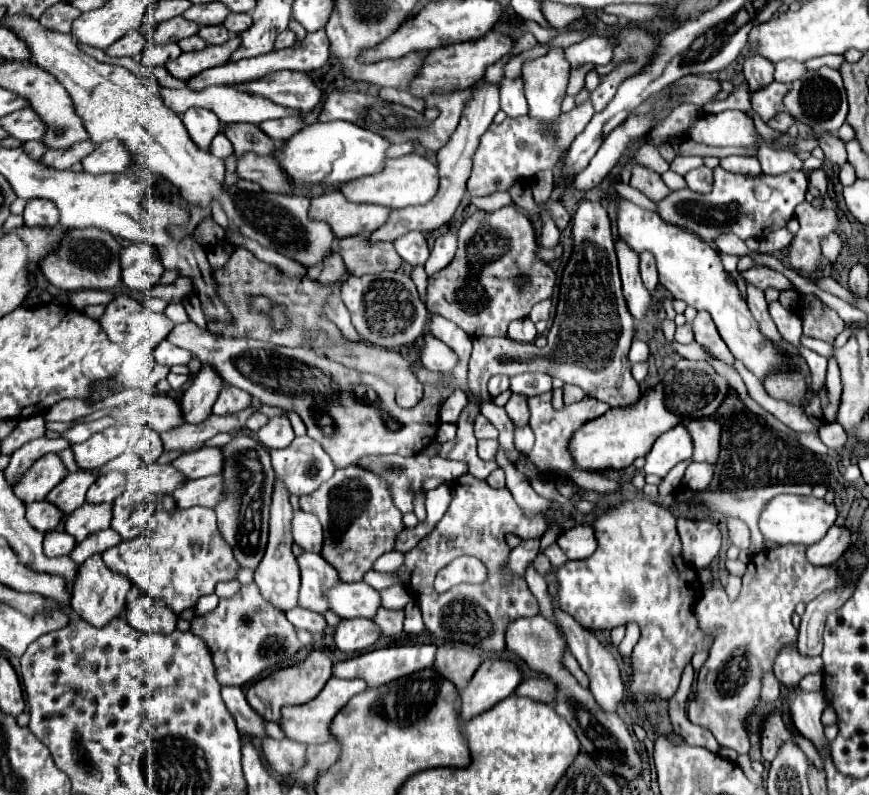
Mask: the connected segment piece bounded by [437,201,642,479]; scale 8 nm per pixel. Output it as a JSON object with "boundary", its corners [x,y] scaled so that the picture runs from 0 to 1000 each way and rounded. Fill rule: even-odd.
{"boundary":[[[670,253],[661,275],[658,275],[658,288],[661,288],[661,318],[649,338],[647,346],[647,358],[644,358],[644,379],[640,386],[640,399],[638,399],[638,424],[631,424],[631,434],[626,439],[614,436],[614,431],[594,431],[585,424],[555,424],[545,426],[545,439],[543,449],[539,457],[539,489],[541,489],[541,502],[539,509],[532,514],[529,527],[527,527],[527,545],[525,552],[516,557],[503,557],[504,574],[511,577],[525,577],[525,580],[536,580],[541,585],[541,595],[550,603],[559,603],[573,585],[568,580],[555,580],[548,570],[548,550],[545,550],[545,527],[552,519],[552,507],[562,502],[562,489],[559,482],[568,472],[594,472],[603,467],[624,467],[635,474],[647,477],[649,482],[665,484],[672,489],[679,499],[690,502],[700,507],[702,512],[725,512],[734,507],[739,499],[736,484],[727,477],[725,469],[725,454],[723,454],[723,439],[730,424],[730,401],[720,386],[718,371],[716,371],[716,358],[713,358],[713,346],[711,346],[711,331],[709,331],[709,316],[707,316],[707,301],[704,301],[704,288],[702,288],[702,275],[697,263],[690,255],[681,253]]]}

